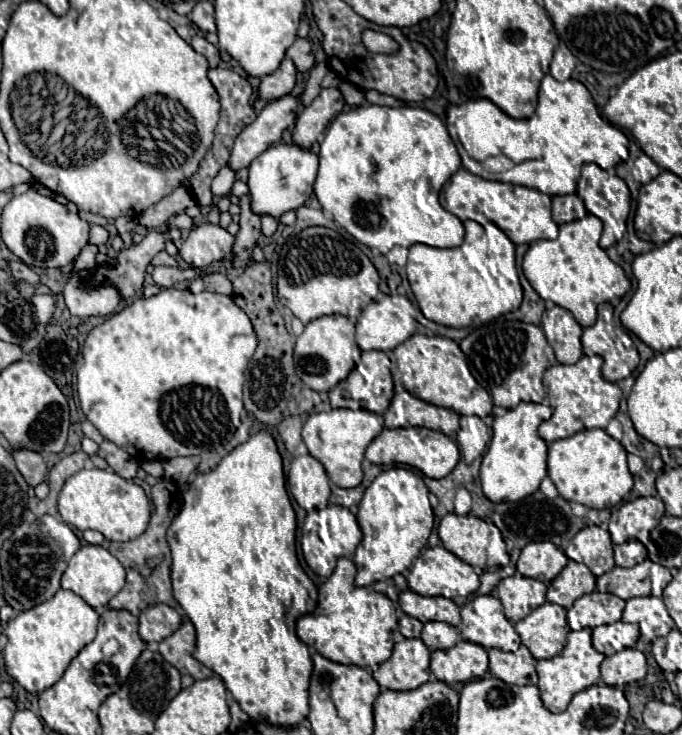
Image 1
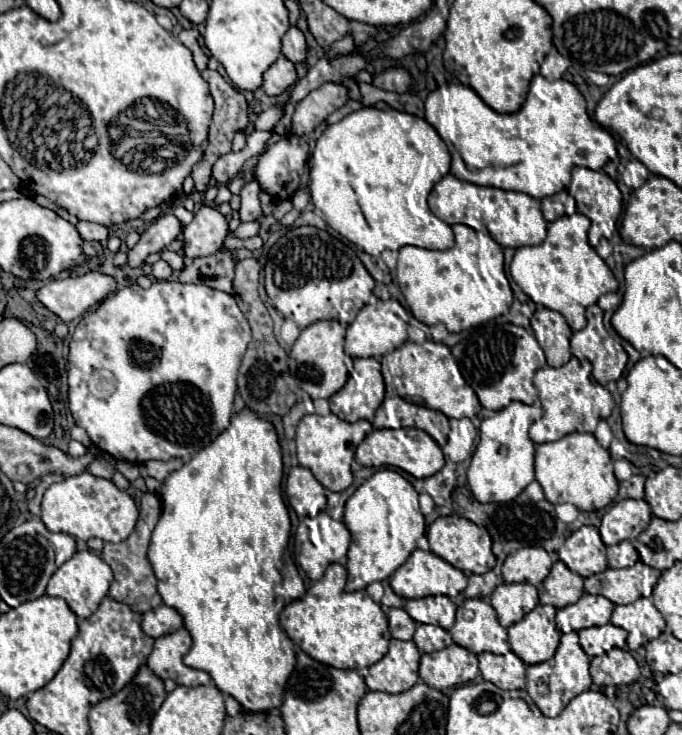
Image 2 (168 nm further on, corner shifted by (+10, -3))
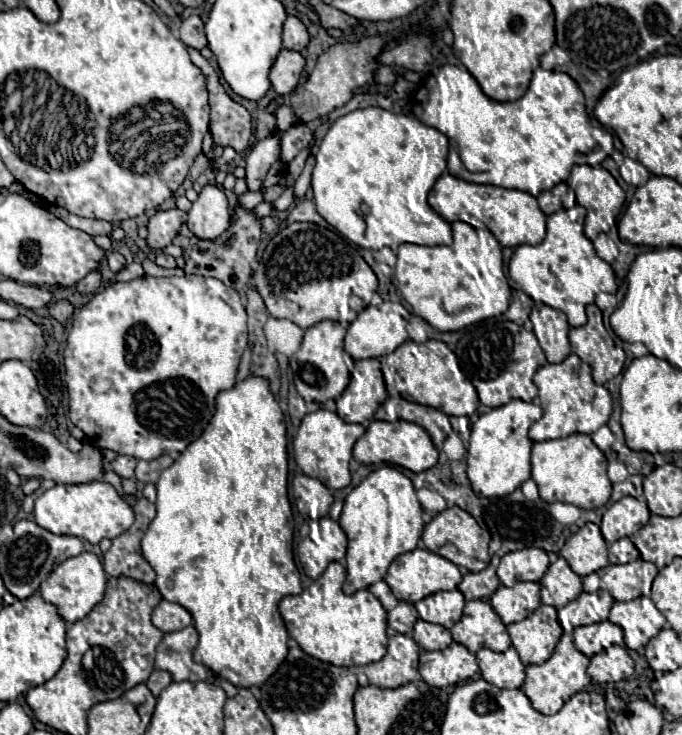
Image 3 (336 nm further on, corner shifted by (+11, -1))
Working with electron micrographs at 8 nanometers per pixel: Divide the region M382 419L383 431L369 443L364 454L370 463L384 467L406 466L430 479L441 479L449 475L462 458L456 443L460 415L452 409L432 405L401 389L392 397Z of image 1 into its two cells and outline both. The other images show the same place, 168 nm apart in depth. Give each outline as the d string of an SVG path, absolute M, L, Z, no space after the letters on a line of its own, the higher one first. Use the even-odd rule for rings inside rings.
M405 389L395 393L382 419L384 428L427 427L454 440L460 425L460 415L452 409L427 403Z
M401 427L384 428L366 447L364 458L376 465L406 466L430 479L441 479L453 471L462 456L456 440L440 431L427 429L427 427Z

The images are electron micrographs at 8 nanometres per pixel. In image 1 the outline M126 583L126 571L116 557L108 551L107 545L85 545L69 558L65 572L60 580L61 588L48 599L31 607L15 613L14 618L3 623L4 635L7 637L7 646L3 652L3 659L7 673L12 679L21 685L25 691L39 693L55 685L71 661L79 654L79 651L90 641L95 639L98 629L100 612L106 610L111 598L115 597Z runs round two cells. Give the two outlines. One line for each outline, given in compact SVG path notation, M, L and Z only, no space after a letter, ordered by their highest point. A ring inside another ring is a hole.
M85 545L69 558L60 580L62 589L69 590L83 598L95 611L106 610L111 598L115 597L126 583L126 571L116 557L108 551L107 545Z
M62 588L51 599L15 613L14 618L3 623L4 635L8 639L3 652L7 673L31 694L49 689L63 677L79 651L95 639L99 618L100 612L83 598Z

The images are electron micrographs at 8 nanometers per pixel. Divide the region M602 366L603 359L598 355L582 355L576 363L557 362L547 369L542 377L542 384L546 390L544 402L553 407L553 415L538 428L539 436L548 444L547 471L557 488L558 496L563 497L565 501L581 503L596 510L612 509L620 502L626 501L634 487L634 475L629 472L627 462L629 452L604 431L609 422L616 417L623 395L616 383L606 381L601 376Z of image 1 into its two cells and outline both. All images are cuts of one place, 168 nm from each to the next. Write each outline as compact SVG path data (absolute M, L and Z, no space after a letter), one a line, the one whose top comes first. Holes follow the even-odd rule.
M582 355L579 361L572 364L551 366L542 377L542 384L546 390L545 403L553 407L553 415L543 421L538 428L547 444L575 435L583 429L605 429L619 411L619 402L623 398L622 390L616 383L606 381L601 375L603 359L598 355L590 357Z
M583 429L571 437L548 444L548 476L557 488L558 496L565 501L581 503L590 509L612 509L626 501L634 487L628 454L623 445L603 429Z

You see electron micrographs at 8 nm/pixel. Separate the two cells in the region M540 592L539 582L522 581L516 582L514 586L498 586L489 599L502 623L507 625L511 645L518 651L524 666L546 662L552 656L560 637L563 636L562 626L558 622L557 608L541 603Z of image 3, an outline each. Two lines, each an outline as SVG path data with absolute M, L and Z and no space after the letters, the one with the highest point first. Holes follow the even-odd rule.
M522 581L514 586L498 586L489 603L502 623L512 624L525 620L541 605L539 582Z
M541 603L525 620L507 624L507 632L524 666L546 662L563 636L557 608L545 603Z

